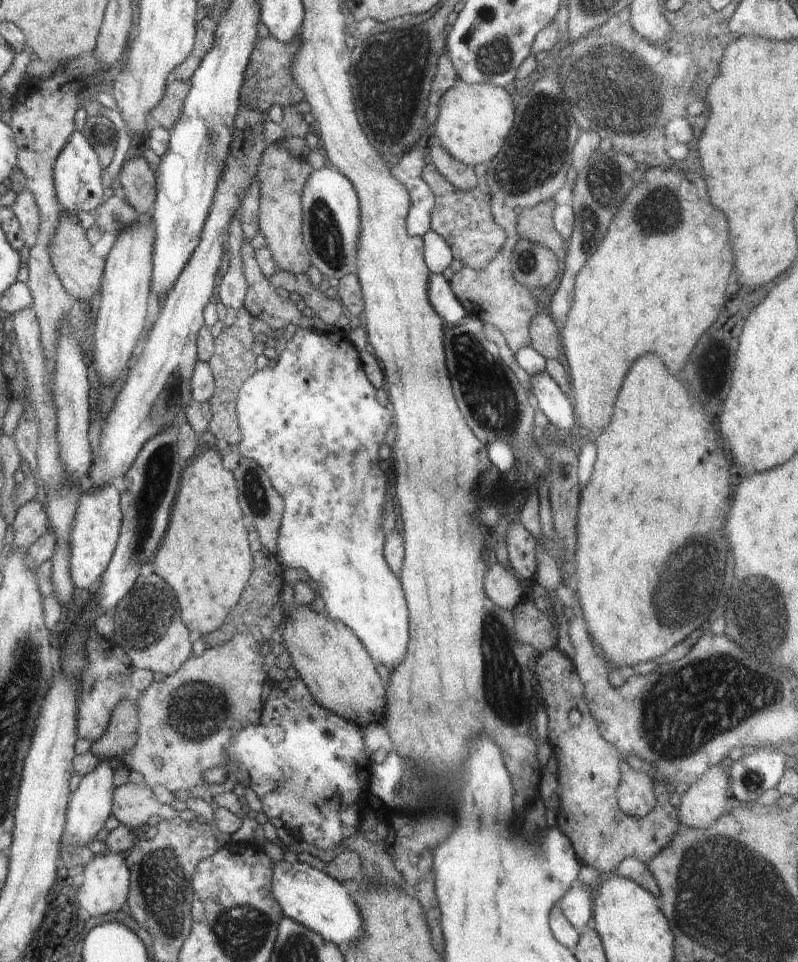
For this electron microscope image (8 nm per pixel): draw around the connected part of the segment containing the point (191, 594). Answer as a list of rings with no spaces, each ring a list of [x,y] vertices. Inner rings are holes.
[[[208,447],[184,468],[170,514],[170,526],[156,551],[153,566],[177,594],[184,626],[190,632],[213,633],[237,605],[252,574],[249,531],[242,524],[236,480],[222,465],[222,454]],[[216,550],[216,552],[208,552]],[[200,586],[200,594],[198,594]]]

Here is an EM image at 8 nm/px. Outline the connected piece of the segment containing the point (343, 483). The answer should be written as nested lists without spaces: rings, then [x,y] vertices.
[[[302,326],[296,328],[292,338],[287,340],[286,348],[279,353],[274,367],[266,367],[257,370],[246,379],[235,395],[235,417],[241,432],[239,442],[239,452],[242,457],[252,458],[260,468],[266,472],[274,490],[282,496],[284,510],[281,518],[279,533],[277,536],[277,548],[275,556],[277,560],[289,566],[290,568],[302,568],[306,570],[306,574],[318,584],[320,592],[318,596],[322,598],[324,606],[326,606],[326,614],[332,620],[342,622],[342,625],[348,626],[354,636],[362,642],[362,646],[366,652],[370,654],[370,658],[377,664],[384,664],[390,669],[396,668],[402,658],[406,656],[408,650],[408,642],[410,642],[409,629],[409,612],[399,576],[396,576],[390,568],[390,564],[386,564],[386,558],[382,554],[382,544],[384,544],[384,532],[382,532],[382,510],[384,510],[384,492],[386,492],[386,478],[384,472],[378,468],[376,458],[378,458],[378,446],[382,444],[384,432],[390,428],[392,424],[392,414],[382,408],[382,405],[376,400],[376,388],[368,381],[362,364],[360,362],[359,351],[352,344],[352,340],[348,338],[348,333],[340,329],[331,329],[330,331],[314,332],[306,330]]]

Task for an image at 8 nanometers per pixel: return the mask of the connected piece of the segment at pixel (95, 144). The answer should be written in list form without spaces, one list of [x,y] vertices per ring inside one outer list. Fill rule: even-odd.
[[[88,116],[82,134],[98,154],[100,166],[109,166],[118,142],[118,132],[114,123],[105,116]]]

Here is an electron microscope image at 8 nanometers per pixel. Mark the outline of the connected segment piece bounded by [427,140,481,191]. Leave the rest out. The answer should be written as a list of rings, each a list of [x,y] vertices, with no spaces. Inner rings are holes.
[[[432,140],[427,149],[428,159],[452,186],[460,190],[472,190],[480,183],[475,166],[468,166],[452,158],[437,141]]]

